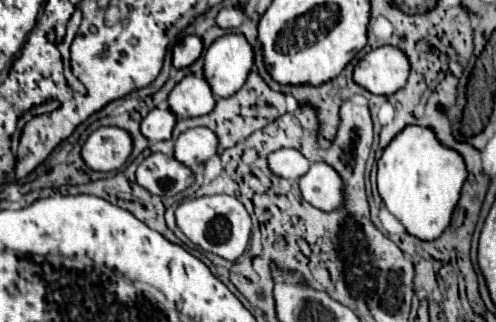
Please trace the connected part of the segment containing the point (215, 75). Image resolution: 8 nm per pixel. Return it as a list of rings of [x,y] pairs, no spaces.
[[[225,34],[205,52],[203,76],[209,80],[213,96],[227,98],[235,94],[253,68],[253,50],[241,34]]]

